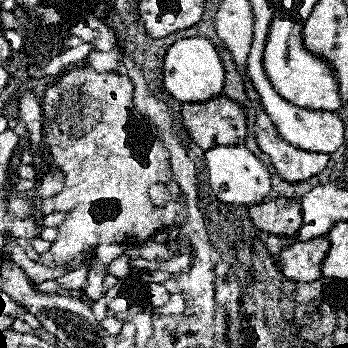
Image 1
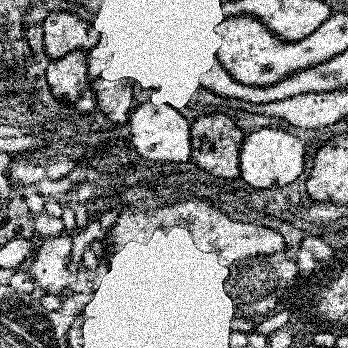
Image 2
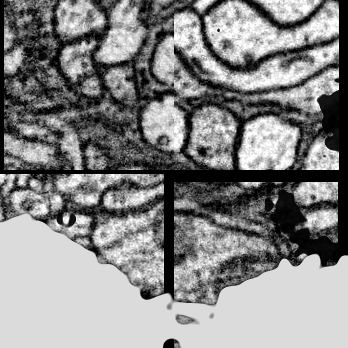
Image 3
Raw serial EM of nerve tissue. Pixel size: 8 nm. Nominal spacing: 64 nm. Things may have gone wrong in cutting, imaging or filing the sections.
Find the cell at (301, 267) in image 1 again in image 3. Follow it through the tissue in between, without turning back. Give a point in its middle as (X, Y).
(75, 59)

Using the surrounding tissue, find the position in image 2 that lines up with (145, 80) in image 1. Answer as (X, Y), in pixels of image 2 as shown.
(266, 211)

